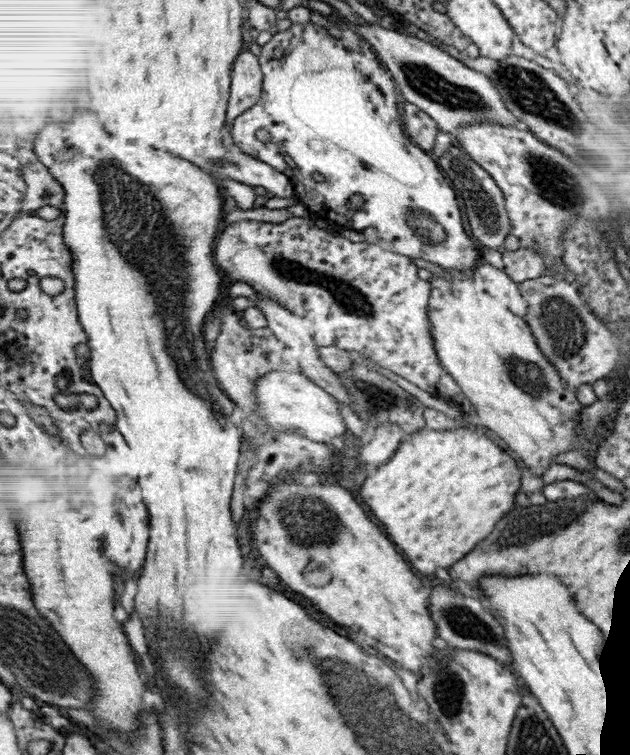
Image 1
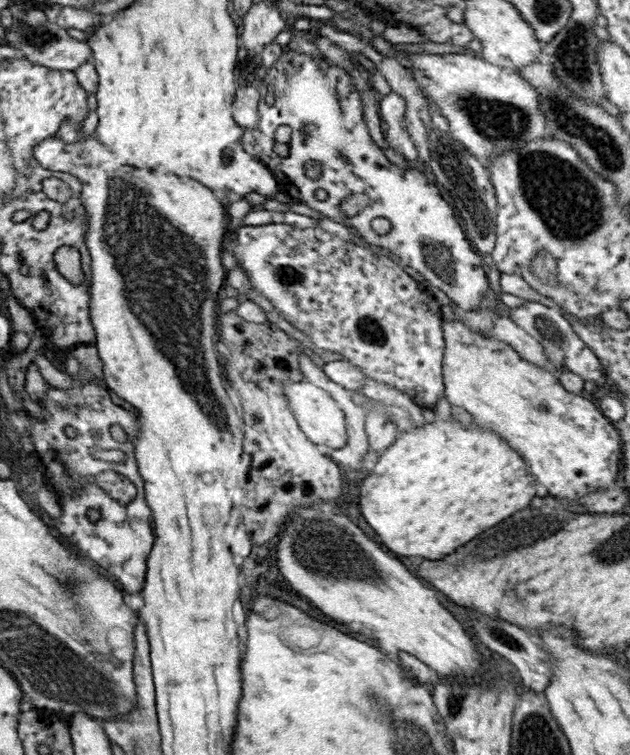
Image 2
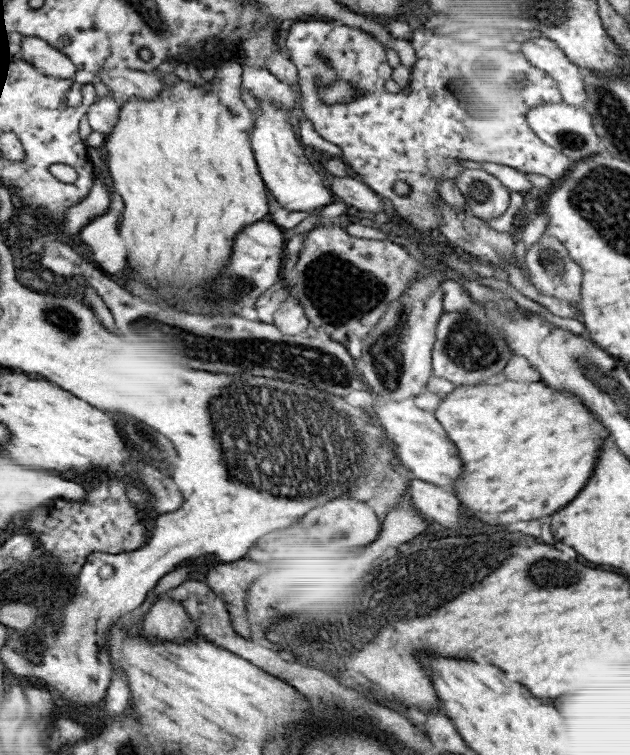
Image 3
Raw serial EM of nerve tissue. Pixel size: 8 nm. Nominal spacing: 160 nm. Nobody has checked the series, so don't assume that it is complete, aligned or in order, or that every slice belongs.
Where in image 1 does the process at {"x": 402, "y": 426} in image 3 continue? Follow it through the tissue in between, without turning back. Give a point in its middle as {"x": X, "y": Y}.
{"x": 291, "y": 403}

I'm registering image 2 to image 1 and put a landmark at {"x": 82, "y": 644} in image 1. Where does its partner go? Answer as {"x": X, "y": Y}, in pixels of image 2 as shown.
{"x": 85, "y": 646}

